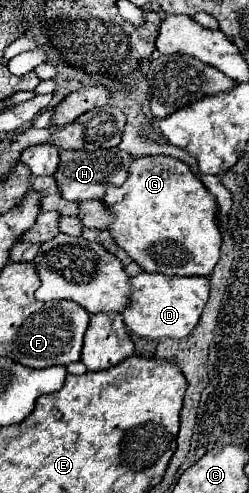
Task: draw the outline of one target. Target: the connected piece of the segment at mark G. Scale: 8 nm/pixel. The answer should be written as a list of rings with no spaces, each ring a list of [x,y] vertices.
[[[137,157],[127,167],[127,179],[123,185],[109,185],[103,195],[105,207],[115,215],[113,223],[107,227],[111,239],[145,271],[145,273],[163,273],[163,275],[209,275],[219,259],[221,233],[213,221],[215,197],[205,189],[197,175],[189,169],[187,163],[175,157]]]

